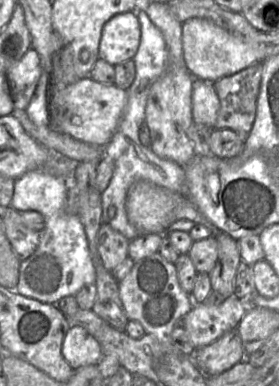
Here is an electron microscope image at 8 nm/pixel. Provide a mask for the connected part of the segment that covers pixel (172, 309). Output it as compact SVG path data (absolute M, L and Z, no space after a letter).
M156 252L144 259L134 262L134 265L133 265L132 269L130 270L130 272L124 277L124 279L119 281L118 287L119 287L120 299L122 301L122 304L123 304L123 307L124 307L124 310L125 310L125 313L126 313L128 319L133 320L133 321L138 321L143 326L146 333L155 336L157 338L157 340L159 342L161 342L162 344L172 344L171 333L172 333L173 329L175 328L177 322L180 319L183 319L184 316L190 312L190 310L193 308L193 306L195 304L191 295L189 295L181 287L180 282L178 280L178 275L177 275L177 270L176 270L175 264L167 261L159 252Z

